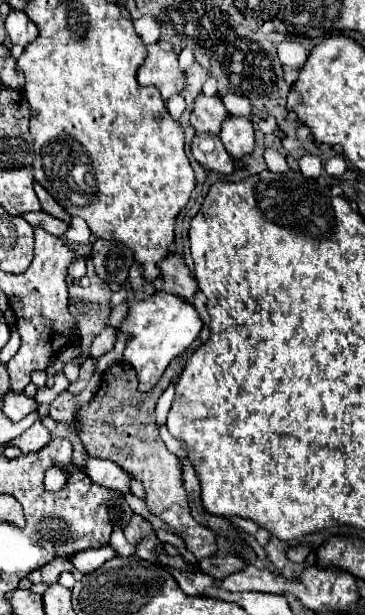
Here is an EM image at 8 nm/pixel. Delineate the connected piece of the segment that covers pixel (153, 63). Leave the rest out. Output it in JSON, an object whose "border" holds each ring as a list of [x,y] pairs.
{"border":[[[150,44],[146,50],[148,56],[138,68],[140,86],[156,86],[162,94],[162,100],[182,92],[186,86],[186,76],[178,68],[178,56],[162,50],[158,44]]]}

